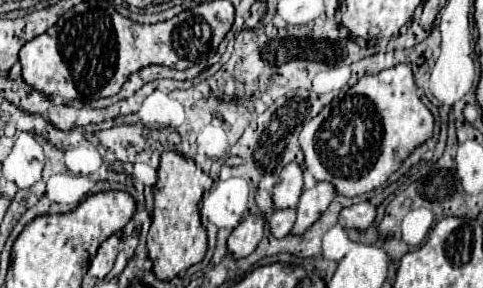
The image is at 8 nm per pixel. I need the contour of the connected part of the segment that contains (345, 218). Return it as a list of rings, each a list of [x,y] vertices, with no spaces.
[[[363,201],[357,205],[345,207],[339,213],[339,223],[345,229],[353,229],[353,227],[355,229],[367,229],[375,221],[375,215],[377,215],[377,207],[371,201]]]

